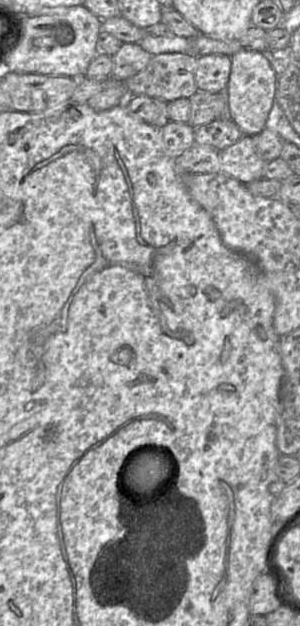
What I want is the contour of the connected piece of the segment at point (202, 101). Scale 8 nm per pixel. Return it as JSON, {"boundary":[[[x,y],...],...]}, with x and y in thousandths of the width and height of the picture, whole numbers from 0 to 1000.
{"boundary":[[[753,141],[727,149],[657,144],[653,149],[630,157],[637,181],[627,198],[657,204],[730,190],[737,179],[750,173],[753,158]]]}

